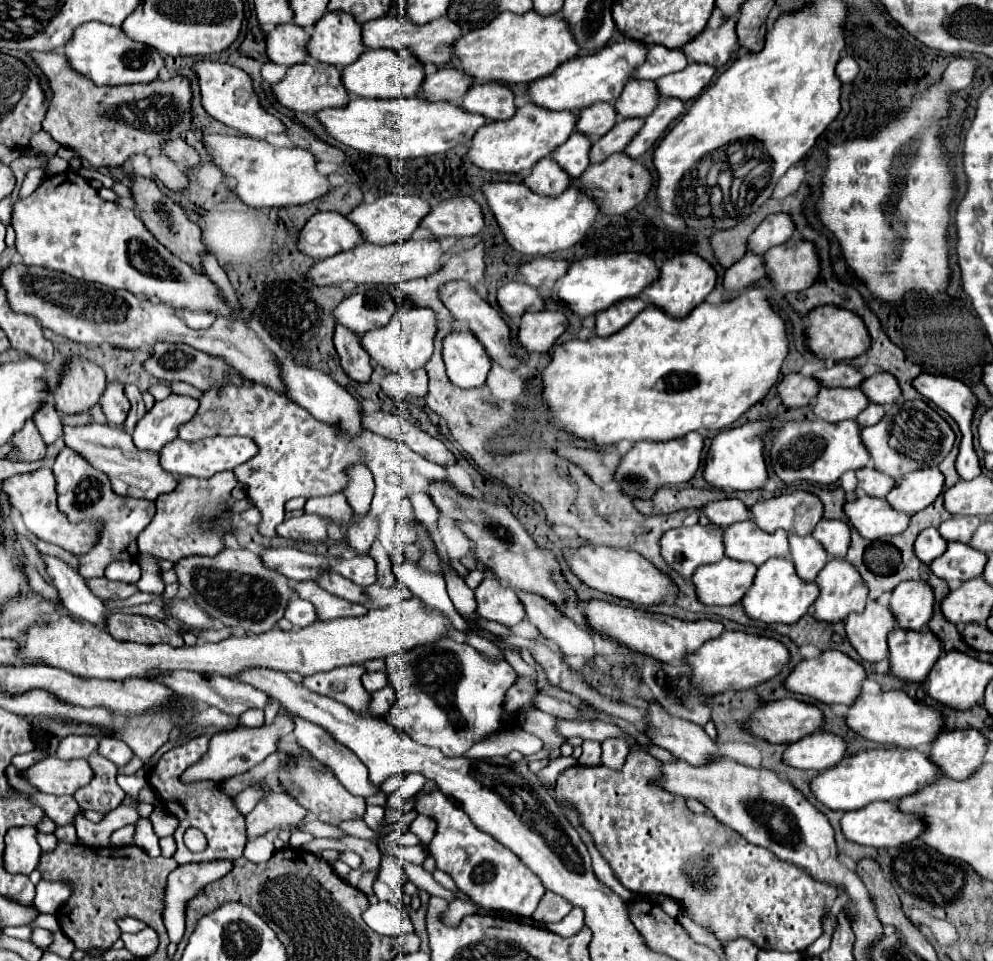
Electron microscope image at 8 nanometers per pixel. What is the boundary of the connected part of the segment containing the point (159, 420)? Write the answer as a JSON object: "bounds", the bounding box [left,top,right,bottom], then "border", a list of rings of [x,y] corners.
{"bounds":[133,395,199,451],"border":[[[169,395],[157,401],[151,411],[137,423],[133,431],[133,441],[139,449],[161,451],[165,443],[177,437],[179,425],[190,421],[199,409],[199,401],[187,395]]]}

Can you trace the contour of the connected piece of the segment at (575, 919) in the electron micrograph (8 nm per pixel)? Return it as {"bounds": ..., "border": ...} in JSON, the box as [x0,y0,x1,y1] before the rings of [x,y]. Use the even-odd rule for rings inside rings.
{"bounds":[543,907,585,937],"border":[[[573,907],[569,911],[569,915],[563,917],[563,921],[559,921],[559,923],[543,923],[543,925],[545,925],[545,929],[549,929],[549,931],[561,935],[561,937],[571,937],[571,935],[575,935],[585,925],[583,917],[585,917],[583,909]]]}

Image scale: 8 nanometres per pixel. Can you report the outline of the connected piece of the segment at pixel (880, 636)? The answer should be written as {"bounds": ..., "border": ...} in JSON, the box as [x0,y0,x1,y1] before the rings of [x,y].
{"bounds":[845,599,895,661],"border":[[[869,599],[861,613],[849,613],[845,619],[845,631],[851,645],[865,661],[881,661],[887,653],[887,633],[895,627],[889,605]]]}

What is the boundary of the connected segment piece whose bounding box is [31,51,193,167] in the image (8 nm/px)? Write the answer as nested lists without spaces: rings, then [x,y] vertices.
[[[31,53],[53,89],[49,111],[43,119],[47,131],[63,147],[75,149],[81,159],[93,167],[121,167],[137,153],[161,151],[167,137],[175,137],[191,129],[193,91],[185,75],[173,79],[117,87],[99,87],[87,77],[75,73],[61,53]]]

